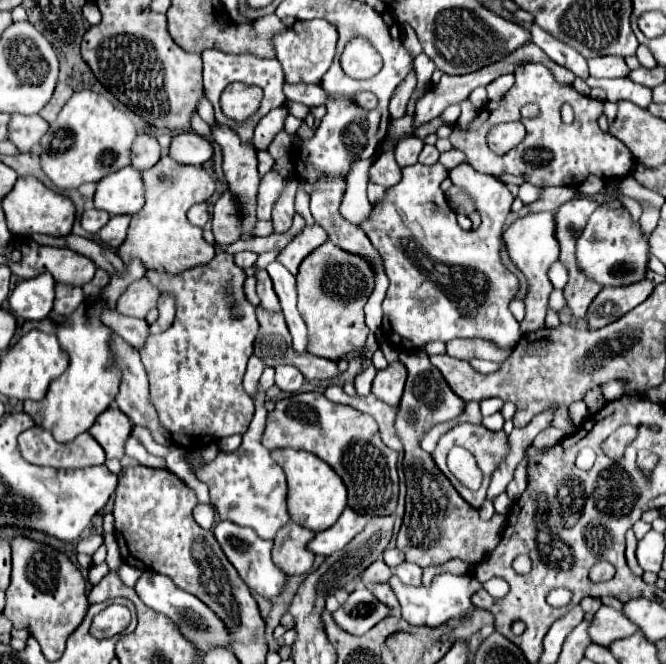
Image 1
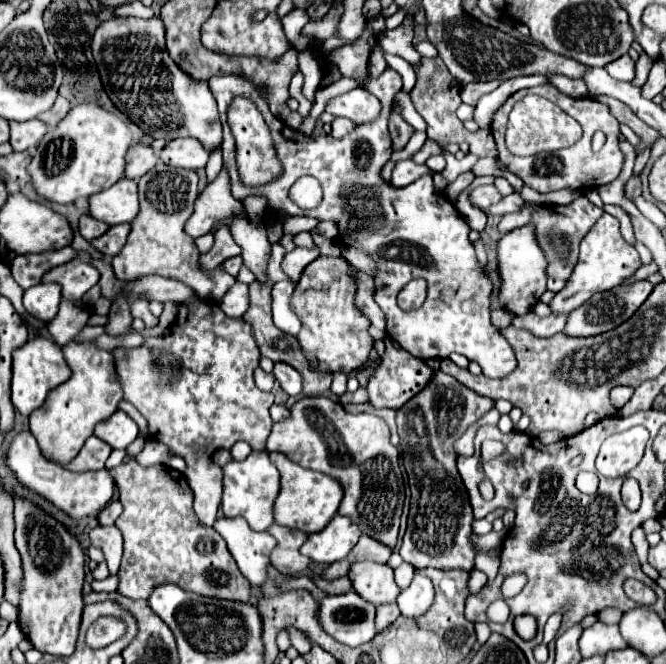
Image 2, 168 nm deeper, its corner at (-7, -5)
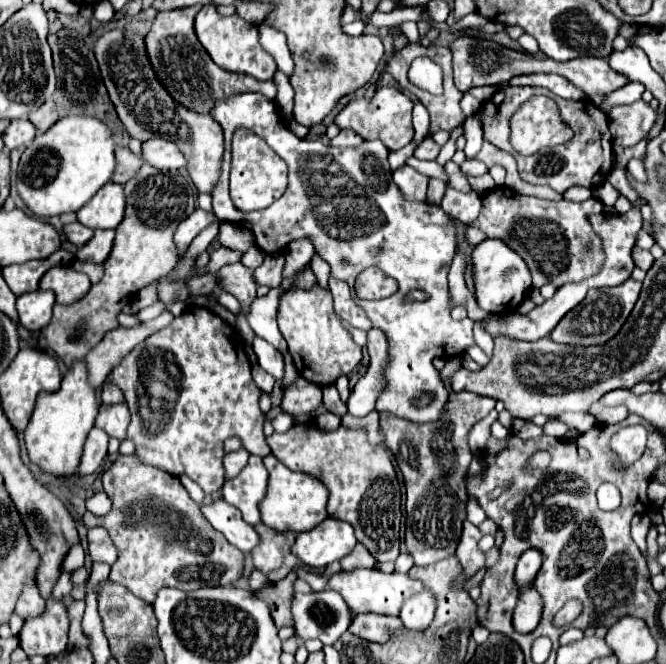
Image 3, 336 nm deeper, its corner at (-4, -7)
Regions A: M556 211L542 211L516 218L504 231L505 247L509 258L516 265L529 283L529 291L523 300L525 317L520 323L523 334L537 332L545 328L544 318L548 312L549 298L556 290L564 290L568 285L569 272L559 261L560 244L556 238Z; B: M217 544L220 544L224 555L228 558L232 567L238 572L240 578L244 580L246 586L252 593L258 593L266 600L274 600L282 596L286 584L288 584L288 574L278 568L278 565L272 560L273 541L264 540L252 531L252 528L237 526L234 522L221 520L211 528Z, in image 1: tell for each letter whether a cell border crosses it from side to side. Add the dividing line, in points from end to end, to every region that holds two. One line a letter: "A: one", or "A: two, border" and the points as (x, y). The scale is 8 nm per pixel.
A: two, border (558, 261), (547, 272), (548, 279), (556, 289)
B: one

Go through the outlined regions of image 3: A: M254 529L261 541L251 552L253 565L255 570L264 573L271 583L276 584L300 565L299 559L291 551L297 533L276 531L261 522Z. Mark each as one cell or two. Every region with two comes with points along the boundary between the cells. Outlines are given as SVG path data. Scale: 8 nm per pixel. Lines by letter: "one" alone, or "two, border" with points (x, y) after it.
A: one

